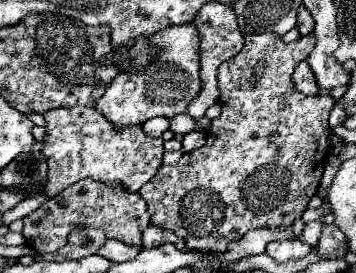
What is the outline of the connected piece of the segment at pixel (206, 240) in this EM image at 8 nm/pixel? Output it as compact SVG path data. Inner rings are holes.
M277 33L245 35L243 51L219 69L219 105L221 117L213 119L207 143L191 153L181 155L173 165L161 165L157 175L139 189L139 195L147 203L151 223L177 233L191 249L213 249L225 251L235 239L241 239L251 229L261 227L289 227L297 217L303 215L307 203L317 193L323 169L315 169L315 159L329 155L329 111L335 99L329 95L301 97L293 93L293 69L299 61L307 59L313 51L313 33L299 37L293 43L283 43ZM265 61L265 73L257 77L257 85L249 87L249 65Z

